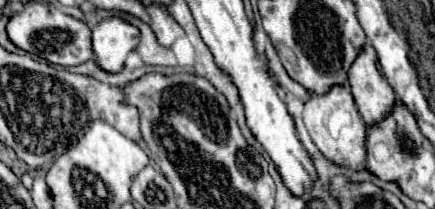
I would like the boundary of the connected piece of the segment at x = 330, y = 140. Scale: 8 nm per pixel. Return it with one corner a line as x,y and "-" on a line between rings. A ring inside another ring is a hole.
347,84
333,86
327,94
311,98
303,110
303,122
305,122
305,128
313,144
319,148
319,152
329,162
351,168
351,170
365,170
367,166
365,164
367,162
367,146
365,146
367,126
359,116
359,110
351,96
351,88

